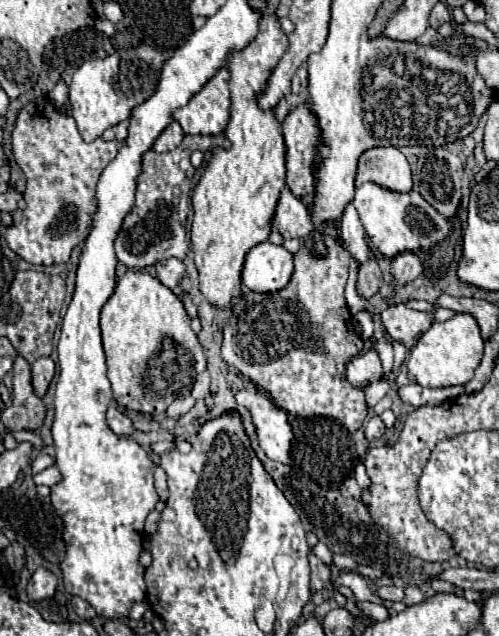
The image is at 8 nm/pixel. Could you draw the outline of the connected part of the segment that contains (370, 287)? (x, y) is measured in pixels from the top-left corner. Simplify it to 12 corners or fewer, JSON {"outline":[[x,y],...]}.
{"outline":[[374,258],[358,270],[356,290],[372,298],[382,284],[382,270]]}

